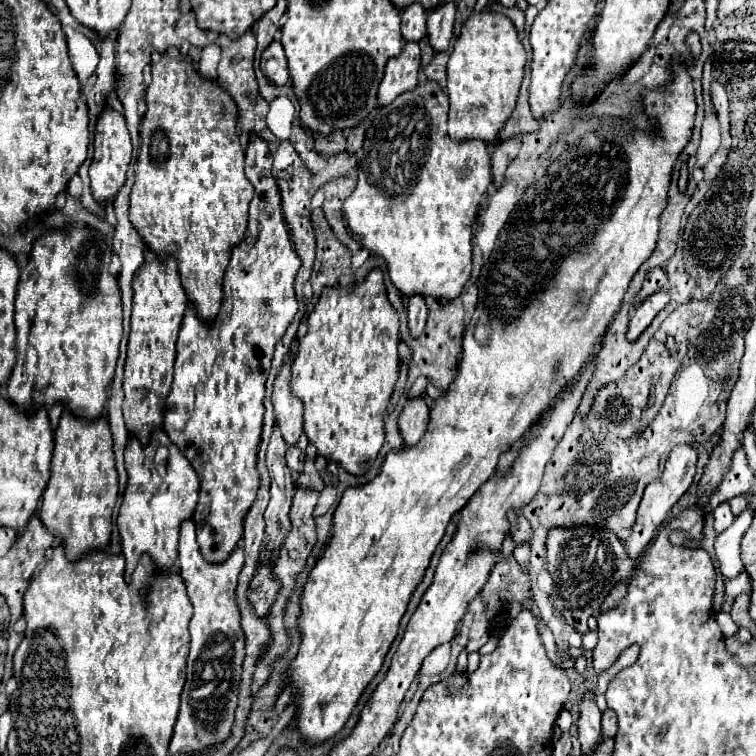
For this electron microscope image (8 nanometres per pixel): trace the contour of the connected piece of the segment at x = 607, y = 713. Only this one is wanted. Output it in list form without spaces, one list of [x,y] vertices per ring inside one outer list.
[[[604,710],[602,712],[602,738],[614,738],[618,730],[618,722],[616,722],[616,714],[614,710]]]

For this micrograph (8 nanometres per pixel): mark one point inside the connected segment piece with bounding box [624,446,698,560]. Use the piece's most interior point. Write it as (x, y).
(660, 495)

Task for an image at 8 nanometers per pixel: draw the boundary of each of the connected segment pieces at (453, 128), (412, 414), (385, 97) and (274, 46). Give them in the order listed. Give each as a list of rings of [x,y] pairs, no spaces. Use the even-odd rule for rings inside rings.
[[[480,12],[468,18],[448,60],[448,134],[454,142],[470,138],[484,142],[498,140],[504,122],[516,108],[526,60],[528,56],[518,40],[518,32],[506,16],[496,12]]]
[[[410,398],[398,418],[398,428],[406,444],[418,442],[428,424],[428,404],[424,398]]]
[[[408,42],[402,54],[386,64],[386,72],[378,88],[378,104],[388,106],[398,94],[416,88],[418,70],[420,70],[420,48],[416,42]]]
[[[272,42],[260,60],[260,70],[264,72],[264,76],[276,84],[276,86],[284,86],[290,82],[290,74],[288,74],[288,64],[286,64],[286,56],[282,52],[282,44],[280,42]]]

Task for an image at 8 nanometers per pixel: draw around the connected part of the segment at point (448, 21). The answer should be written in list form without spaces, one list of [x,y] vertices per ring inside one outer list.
[[[454,2],[442,4],[436,10],[428,12],[428,40],[434,52],[448,50],[452,38],[452,26],[454,26],[454,12],[456,12]]]

